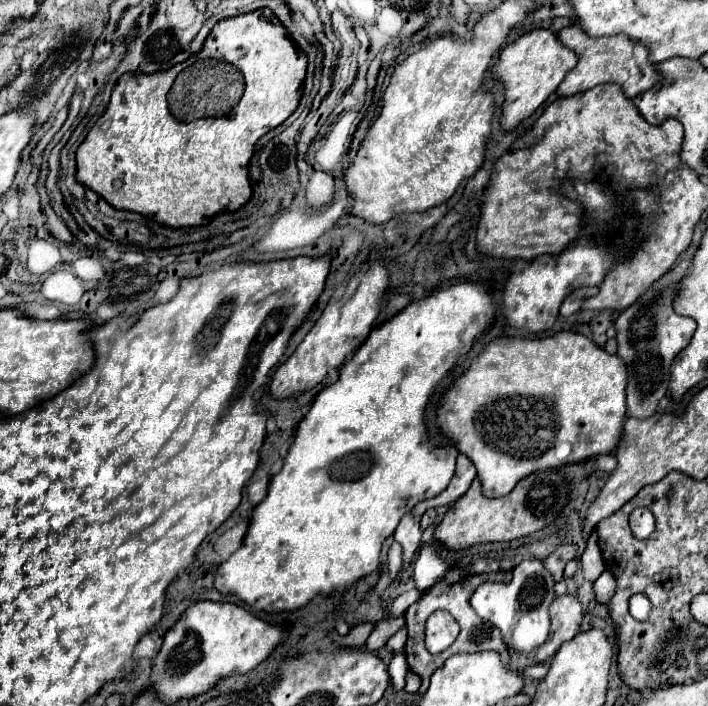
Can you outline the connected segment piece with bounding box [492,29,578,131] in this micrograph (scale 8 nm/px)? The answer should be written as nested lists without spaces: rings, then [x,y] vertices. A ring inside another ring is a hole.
[[[534,29],[506,45],[492,67],[492,75],[504,85],[504,105],[500,115],[502,129],[514,131],[526,117],[530,117],[550,97],[550,93],[556,91],[556,87],[562,83],[566,73],[576,67],[576,63],[578,55],[564,47],[550,29]]]

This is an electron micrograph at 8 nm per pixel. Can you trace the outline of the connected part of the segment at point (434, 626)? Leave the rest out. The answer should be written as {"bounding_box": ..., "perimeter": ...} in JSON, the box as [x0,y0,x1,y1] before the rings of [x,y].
{"bounding_box":[426,611,458,653],"perimeter":[[[436,611],[426,621],[426,647],[432,653],[442,653],[458,635],[458,623],[448,611]]]}

